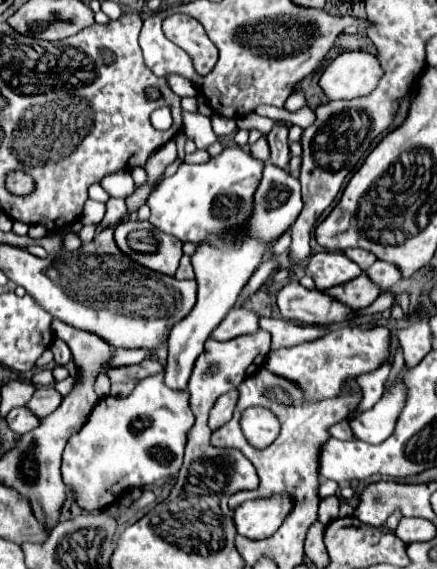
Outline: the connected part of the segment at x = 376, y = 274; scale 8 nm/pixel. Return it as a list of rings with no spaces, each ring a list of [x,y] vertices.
[[[377,259],[365,273],[371,277],[371,281],[375,281],[383,289],[393,287],[403,277],[401,271],[399,271],[399,267],[395,267],[389,261],[381,261],[381,259]]]

